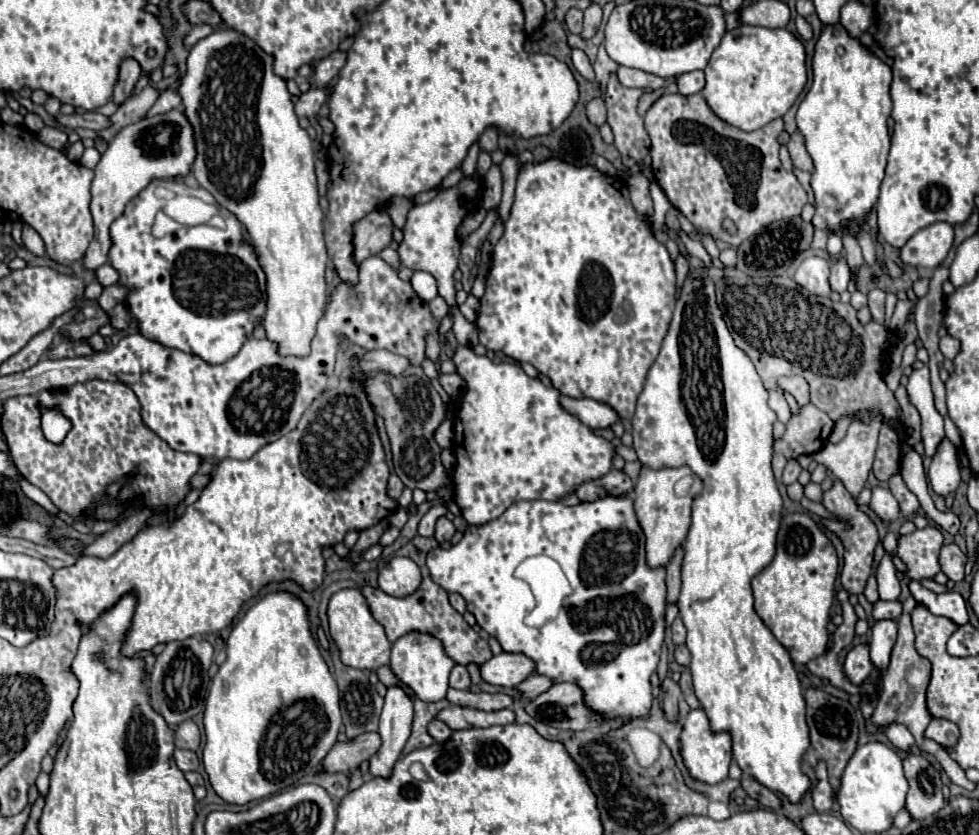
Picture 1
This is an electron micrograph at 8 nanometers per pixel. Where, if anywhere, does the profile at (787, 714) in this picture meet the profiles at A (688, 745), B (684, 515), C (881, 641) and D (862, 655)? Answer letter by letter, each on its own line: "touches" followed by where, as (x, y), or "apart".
A: touches (719, 730)
B: touches (692, 499)
C: apart
D: apart

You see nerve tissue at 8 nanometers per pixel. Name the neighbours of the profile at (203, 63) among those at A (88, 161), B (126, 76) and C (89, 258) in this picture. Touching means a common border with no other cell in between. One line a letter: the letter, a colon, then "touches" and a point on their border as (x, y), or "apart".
A: apart
B: apart
C: touches (194, 138)

